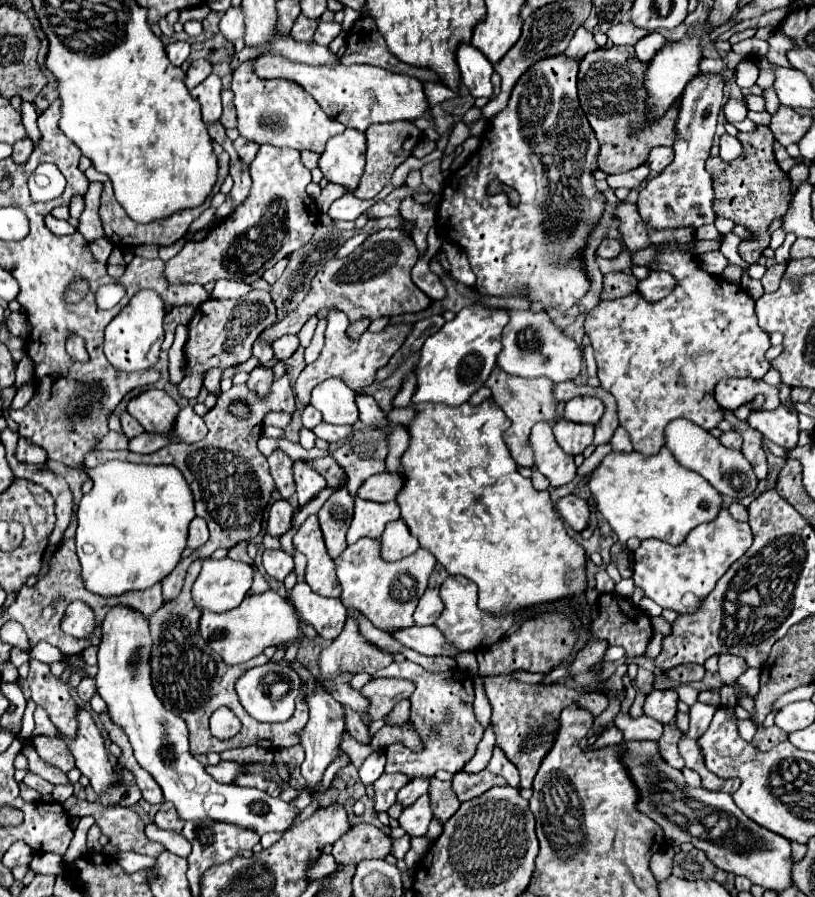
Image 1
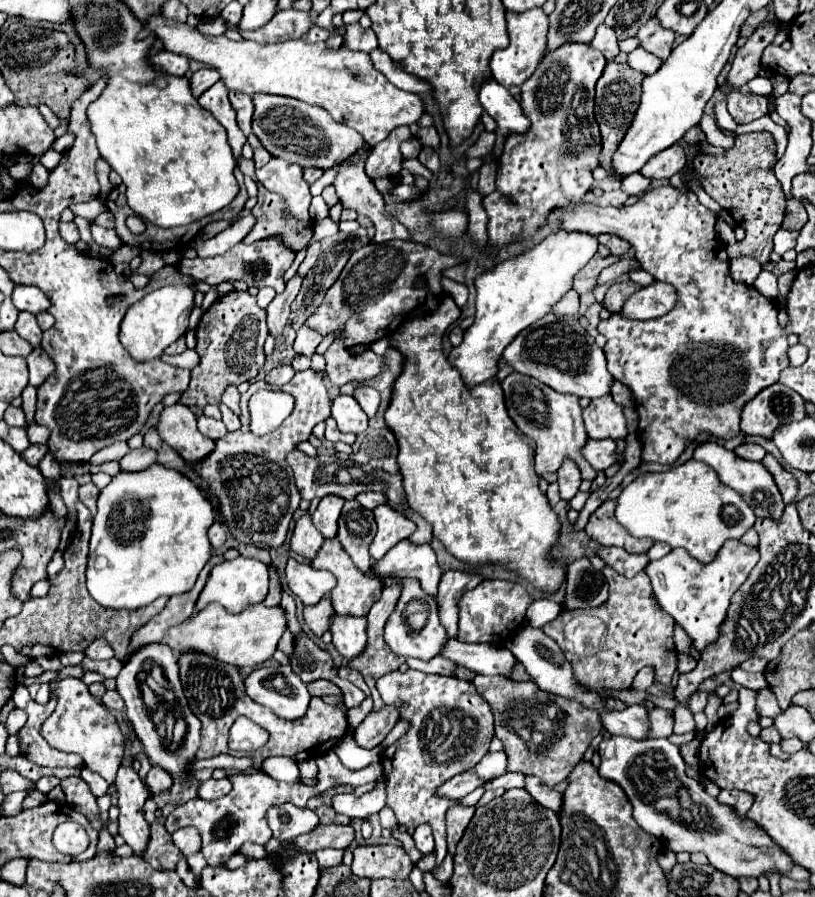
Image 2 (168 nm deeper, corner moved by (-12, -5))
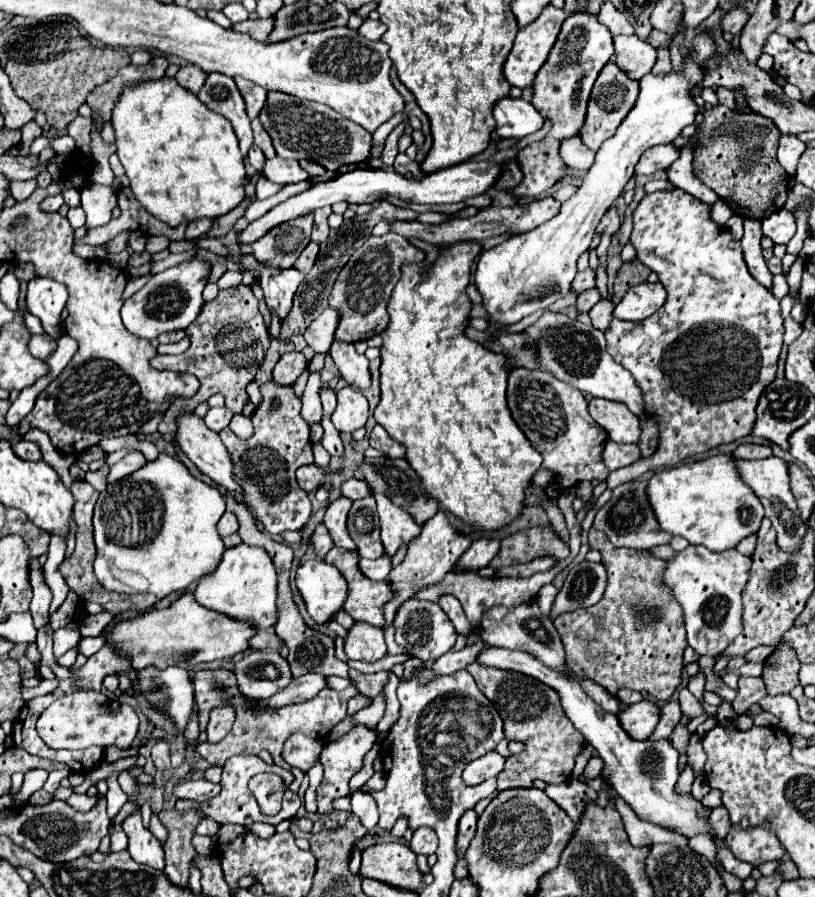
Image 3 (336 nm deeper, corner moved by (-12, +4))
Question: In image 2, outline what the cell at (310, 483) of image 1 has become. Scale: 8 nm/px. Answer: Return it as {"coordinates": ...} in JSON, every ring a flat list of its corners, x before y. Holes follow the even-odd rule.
{"coordinates":[[324,496,316,512,312,514,312,522,322,532,324,538,336,536,336,522,342,506,344,506,344,500,340,500,340,496]]}

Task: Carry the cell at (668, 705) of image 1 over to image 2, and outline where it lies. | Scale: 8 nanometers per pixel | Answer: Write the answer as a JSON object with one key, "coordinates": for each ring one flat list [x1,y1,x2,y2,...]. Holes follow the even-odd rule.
{"coordinates":[[652,708,648,712,650,724,652,724,652,738,668,738,674,728,674,718,670,710,664,708]]}

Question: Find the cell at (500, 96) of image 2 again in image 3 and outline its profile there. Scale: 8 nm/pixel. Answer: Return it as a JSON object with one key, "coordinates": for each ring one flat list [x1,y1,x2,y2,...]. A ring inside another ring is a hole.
{"coordinates":[[506,97,496,103,494,117,496,117,496,133,500,137,514,139,522,139,538,131,544,123,544,117,532,103,512,97]]}

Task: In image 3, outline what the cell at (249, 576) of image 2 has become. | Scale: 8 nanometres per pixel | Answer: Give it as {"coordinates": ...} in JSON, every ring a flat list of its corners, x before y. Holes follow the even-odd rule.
{"coordinates":[[240,543,224,551,224,557,216,569,216,573,204,577,194,589,196,601,212,611,224,613,238,621,250,621,254,629,268,629,278,621,278,605,276,605,276,569,262,547,250,547]]}

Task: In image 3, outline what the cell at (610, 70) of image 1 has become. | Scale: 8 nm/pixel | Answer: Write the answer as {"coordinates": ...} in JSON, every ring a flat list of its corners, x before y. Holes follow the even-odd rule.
{"coordinates":[[610,61,598,75,590,101,588,101,588,111,586,111,586,119,584,125,580,127,580,139,584,141,584,145,592,151,596,151,602,141,606,141,608,137,612,137,612,133,616,133,620,121,624,121,624,117,628,115,628,111,632,109,632,105,636,103,638,97,638,83,636,81,628,81,628,77,624,77,624,73,620,73,620,67]]}

